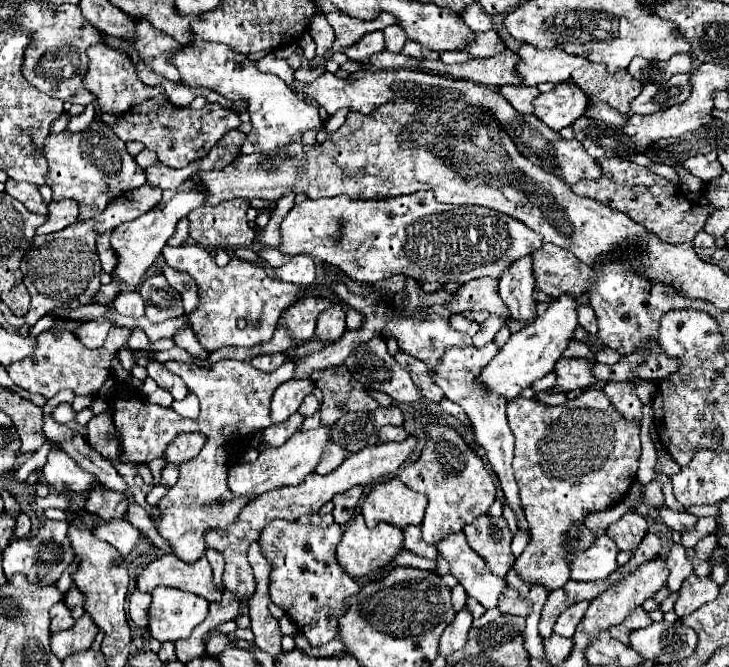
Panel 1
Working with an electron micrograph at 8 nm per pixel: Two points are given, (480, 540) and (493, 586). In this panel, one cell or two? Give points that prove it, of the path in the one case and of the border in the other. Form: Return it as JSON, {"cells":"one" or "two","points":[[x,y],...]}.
{"cells":"two","points":[[463,532],[468,545],[480,557],[486,560],[488,569],[492,570],[492,573],[505,578]]}

